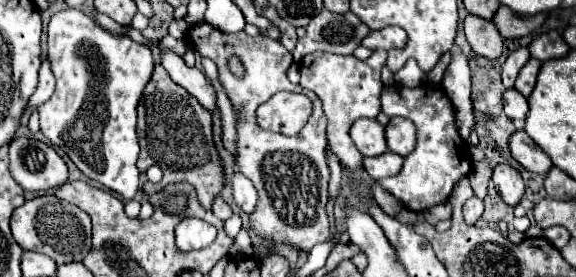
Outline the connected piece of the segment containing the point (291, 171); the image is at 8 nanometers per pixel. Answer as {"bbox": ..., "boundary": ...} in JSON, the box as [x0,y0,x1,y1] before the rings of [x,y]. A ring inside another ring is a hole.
{"bbox":[188,23,330,253],"boundary":[[[198,23],[188,31],[188,41],[202,57],[212,59],[218,65],[220,83],[236,109],[236,165],[254,183],[260,193],[260,203],[250,215],[252,231],[264,241],[290,243],[308,253],[316,243],[324,243],[330,237],[330,223],[326,215],[330,167],[326,163],[326,117],[322,113],[320,99],[292,85],[286,77],[292,65],[292,53],[270,37],[250,37],[244,31],[226,35],[210,23]],[[238,55],[246,65],[246,75],[236,79],[228,71],[228,57]],[[278,91],[304,93],[314,103],[314,113],[306,127],[292,137],[264,131],[256,125],[256,109]]]}

